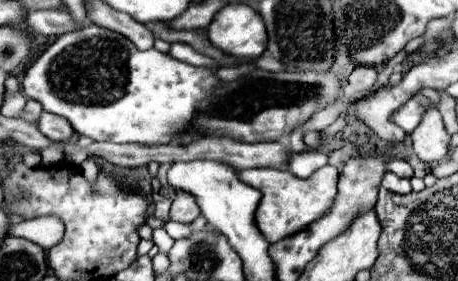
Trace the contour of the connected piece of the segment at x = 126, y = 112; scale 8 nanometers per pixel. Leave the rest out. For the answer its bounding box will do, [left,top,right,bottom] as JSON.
[21,24,223,144]

